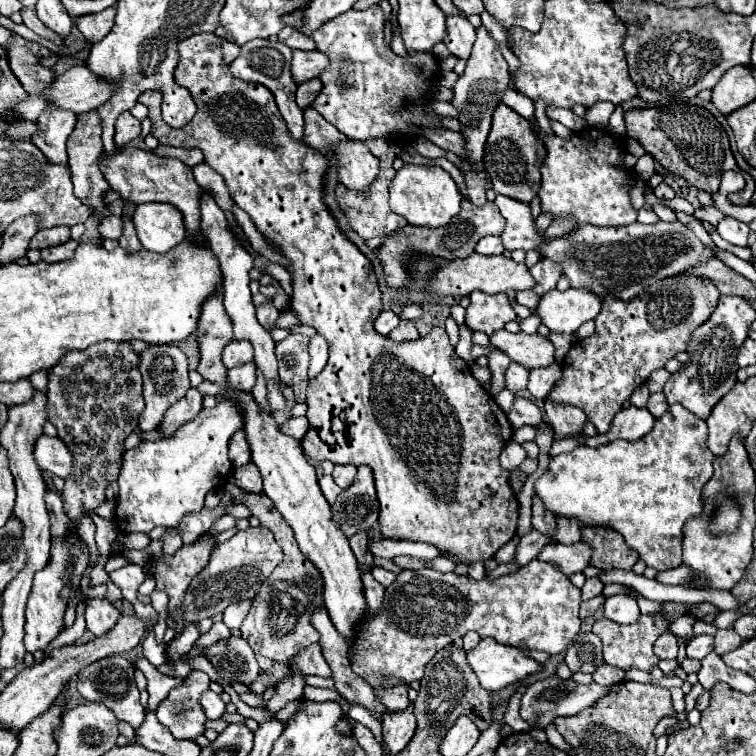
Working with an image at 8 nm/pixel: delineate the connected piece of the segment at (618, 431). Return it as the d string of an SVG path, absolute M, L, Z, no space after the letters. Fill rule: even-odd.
M630 406L630 408L624 408L616 414L616 420L612 424L612 430L608 434L602 434L602 436L566 436L566 438L574 438L578 442L582 442L584 446L600 446L600 444L608 444L612 440L618 440L618 438L624 438L624 440L638 440L642 436L646 436L652 426L654 426L656 418L646 410L646 408L636 408L636 406Z

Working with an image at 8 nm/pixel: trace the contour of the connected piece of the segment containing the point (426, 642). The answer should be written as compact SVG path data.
M532 560L522 566L518 572L500 576L500 578L482 578L472 580L468 574L444 574L432 568L424 570L402 570L394 584L386 588L384 602L378 612L364 612L362 620L356 626L356 636L350 644L348 658L352 670L364 678L372 688L392 688L398 684L410 686L412 682L420 682L424 674L424 666L430 658L444 646L452 644L456 638L462 638L466 632L478 632L480 638L494 638L500 644L528 648L528 650L544 650L548 654L558 654L568 648L572 638L580 634L580 588L572 586L572 582L558 572L556 566Z

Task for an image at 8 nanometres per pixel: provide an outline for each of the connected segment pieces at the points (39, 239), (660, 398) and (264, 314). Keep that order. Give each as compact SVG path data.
M54 226L54 228L46 228L46 230L38 230L30 242L30 248L50 248L50 246L58 246L62 242L70 240L70 228L66 226Z
M656 392L656 394L650 394L650 400L648 400L648 406L646 406L656 418L660 418L666 410L668 410L668 404L666 404L666 398L662 392Z
M264 304L264 306L258 306L258 308L256 308L258 322L260 322L268 332L272 332L272 330L276 328L278 314L280 314L280 312L274 308L274 304Z

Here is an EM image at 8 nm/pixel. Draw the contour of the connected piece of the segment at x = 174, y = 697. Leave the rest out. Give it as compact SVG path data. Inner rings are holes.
M192 670L182 686L170 690L168 698L160 702L156 716L172 732L174 738L192 740L204 734L206 716L198 704L200 694L208 690L210 678L206 672Z

